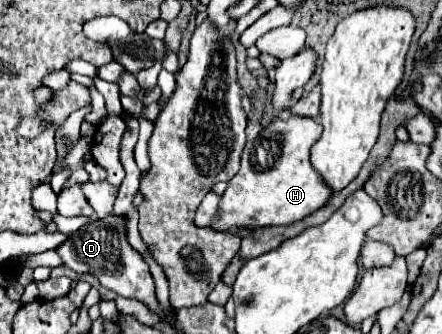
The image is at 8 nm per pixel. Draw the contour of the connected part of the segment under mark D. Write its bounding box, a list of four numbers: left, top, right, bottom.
[56,214,164,318]

